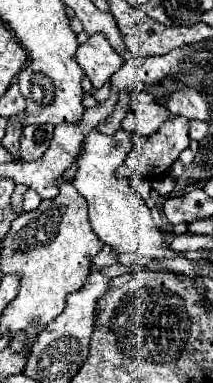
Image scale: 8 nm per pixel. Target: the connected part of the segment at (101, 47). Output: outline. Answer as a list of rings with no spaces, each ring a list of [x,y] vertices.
[[[95,33],[83,45],[79,45],[77,63],[81,63],[93,87],[99,89],[121,67],[123,57],[117,55],[117,51],[109,45],[103,33]]]

